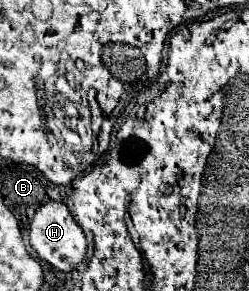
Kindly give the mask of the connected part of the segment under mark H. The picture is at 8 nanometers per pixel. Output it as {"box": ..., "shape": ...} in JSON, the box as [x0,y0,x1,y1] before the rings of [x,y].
{"box":[29,203,87,253],"shape":[[[63,203],[41,205],[29,225],[29,241],[37,253],[87,253],[83,229]]]}

